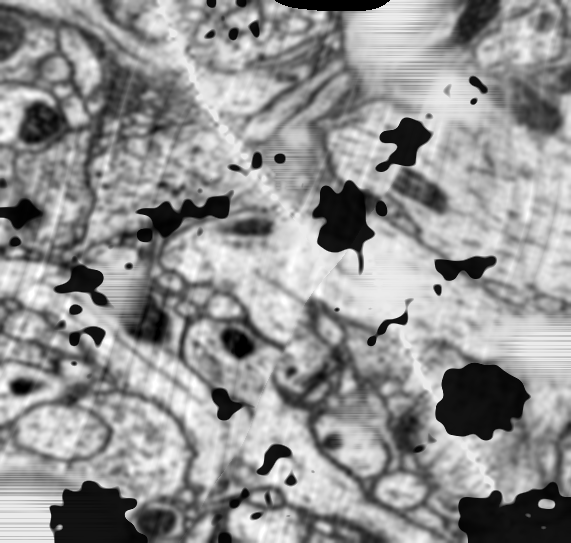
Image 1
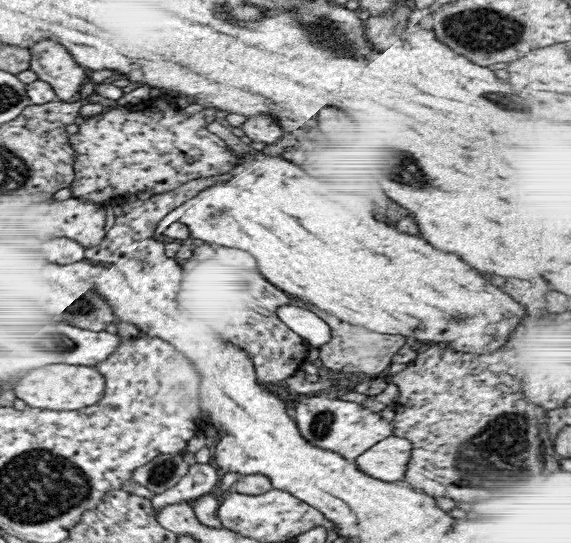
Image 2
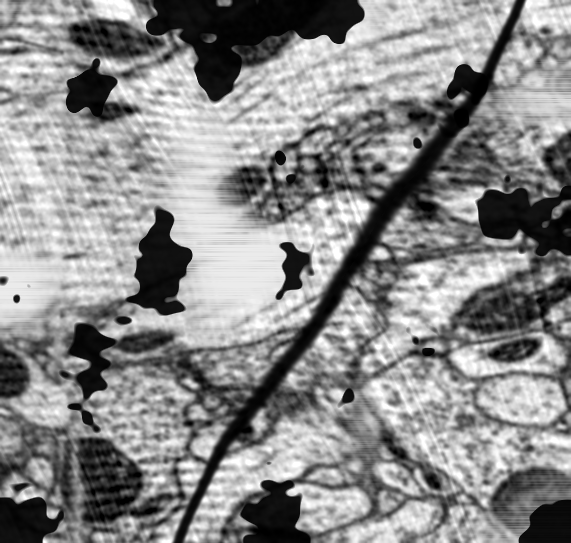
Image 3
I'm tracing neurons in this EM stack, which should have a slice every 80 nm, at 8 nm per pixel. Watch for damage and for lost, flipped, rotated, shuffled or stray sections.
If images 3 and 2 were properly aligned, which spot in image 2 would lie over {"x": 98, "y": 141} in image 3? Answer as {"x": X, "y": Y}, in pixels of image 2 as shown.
{"x": 510, "y": 128}

